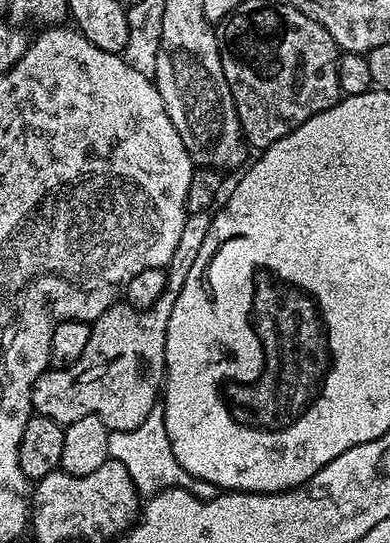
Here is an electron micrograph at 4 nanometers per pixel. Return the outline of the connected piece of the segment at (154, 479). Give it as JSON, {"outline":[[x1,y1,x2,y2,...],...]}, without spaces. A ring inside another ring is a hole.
{"outline":[[161,405,154,406,139,428,111,431,108,452,113,461,124,464,139,495,142,496,149,496,172,487,180,487,180,489,192,492,194,496,200,498,200,483,202,486,208,484,207,481,192,477,176,460,171,442,168,440,167,426,164,424]]}

